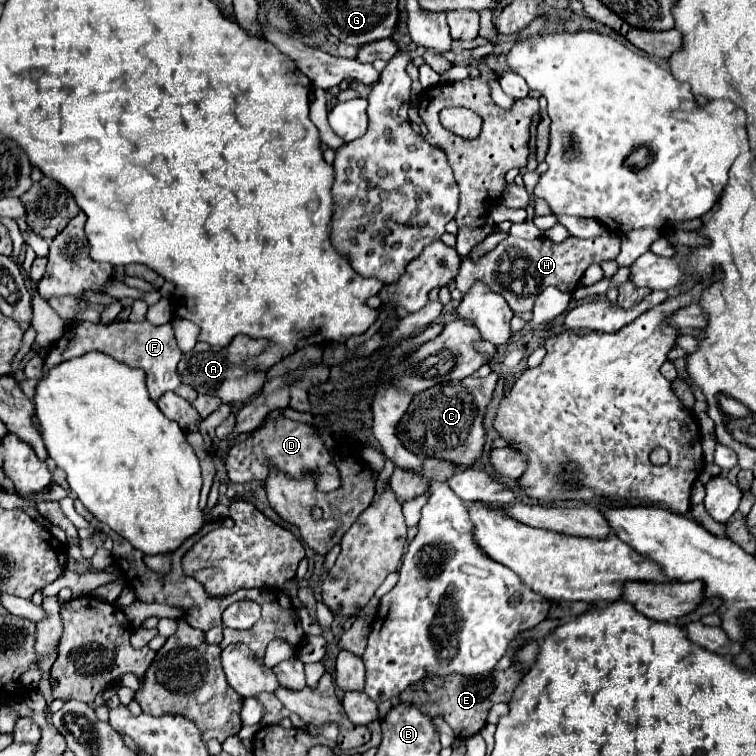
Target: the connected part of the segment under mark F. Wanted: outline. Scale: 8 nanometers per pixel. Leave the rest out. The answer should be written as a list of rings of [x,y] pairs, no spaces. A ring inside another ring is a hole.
[[[81,322],[75,330],[67,330],[65,336],[49,348],[49,354],[45,358],[43,372],[47,372],[51,366],[71,360],[75,356],[81,356],[83,352],[99,350],[105,354],[111,354],[119,362],[125,362],[133,368],[143,368],[147,374],[147,388],[151,394],[151,400],[155,402],[161,394],[167,390],[177,390],[181,386],[181,376],[177,372],[177,364],[181,360],[181,350],[175,342],[171,324],[153,326],[151,322],[115,322],[115,324],[93,324],[93,322]]]

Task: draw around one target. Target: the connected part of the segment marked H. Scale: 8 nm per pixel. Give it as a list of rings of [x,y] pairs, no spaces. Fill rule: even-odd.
[[[607,232],[593,240],[581,240],[581,238],[569,236],[567,240],[563,240],[559,244],[551,242],[545,236],[535,238],[535,240],[507,236],[503,242],[497,244],[495,250],[485,254],[477,264],[465,258],[461,262],[455,284],[465,294],[475,280],[483,280],[483,282],[487,282],[487,286],[491,286],[491,290],[503,294],[503,298],[507,300],[509,308],[515,314],[525,314],[525,312],[533,310],[535,298],[547,286],[555,286],[561,292],[573,292],[577,288],[583,272],[587,270],[587,266],[617,258],[617,254],[619,254],[619,236],[613,232]],[[503,256],[509,256],[507,264],[501,262]]]

